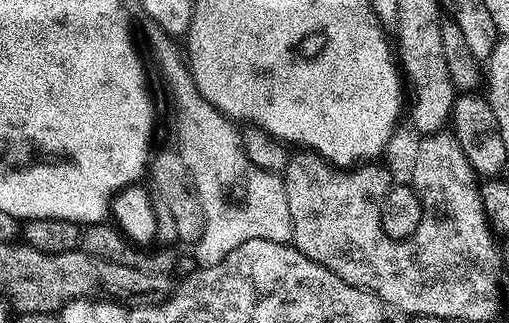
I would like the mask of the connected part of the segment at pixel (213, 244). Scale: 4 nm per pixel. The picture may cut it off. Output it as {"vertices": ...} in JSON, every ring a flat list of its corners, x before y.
{"vertices":[[143,16,143,34,147,38,147,44,151,47,151,56,159,63,159,72,179,107,179,145,177,151,179,157,185,162,188,174,191,175,191,185,195,187,195,193,199,195,199,201,205,214,205,234,194,245,195,264,208,268,225,258,241,242,249,242,253,238,265,238,269,242,288,243,291,240,293,222,289,218,289,198,285,198,285,186,282,175,278,172,263,170,249,158,243,145,242,131,237,127,236,121,225,115,217,106,210,104,197,88,197,82,193,82,191,70,187,66,184,49,180,41,163,29,153,18]]}

